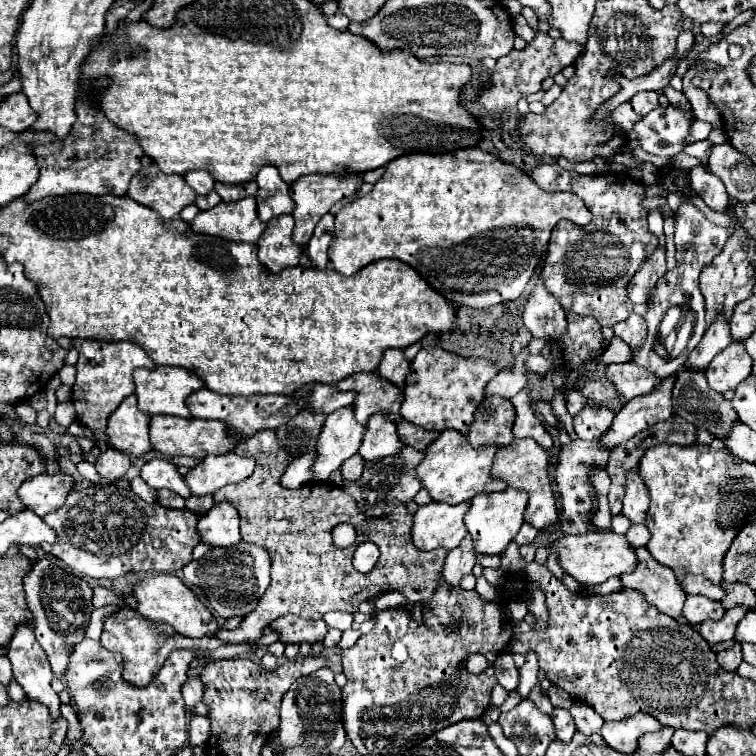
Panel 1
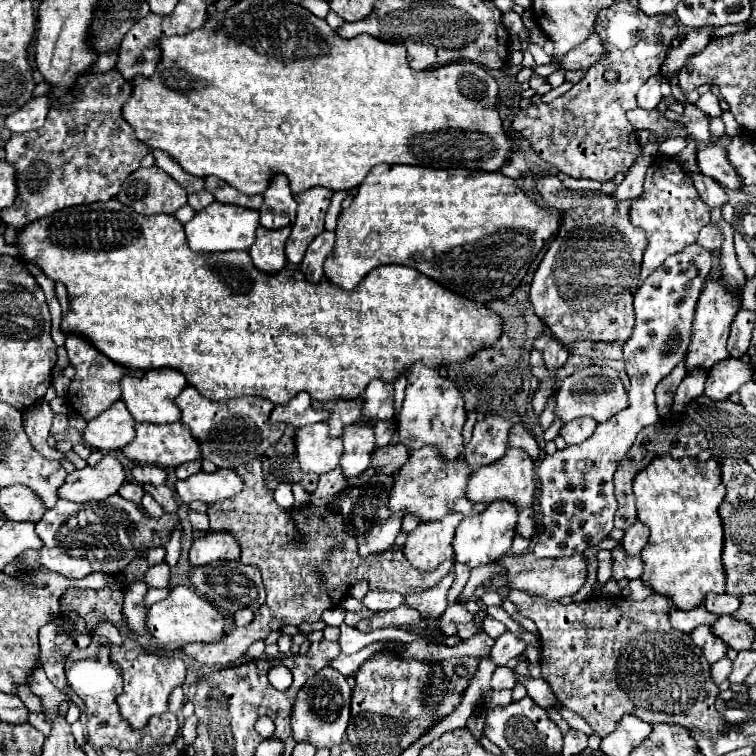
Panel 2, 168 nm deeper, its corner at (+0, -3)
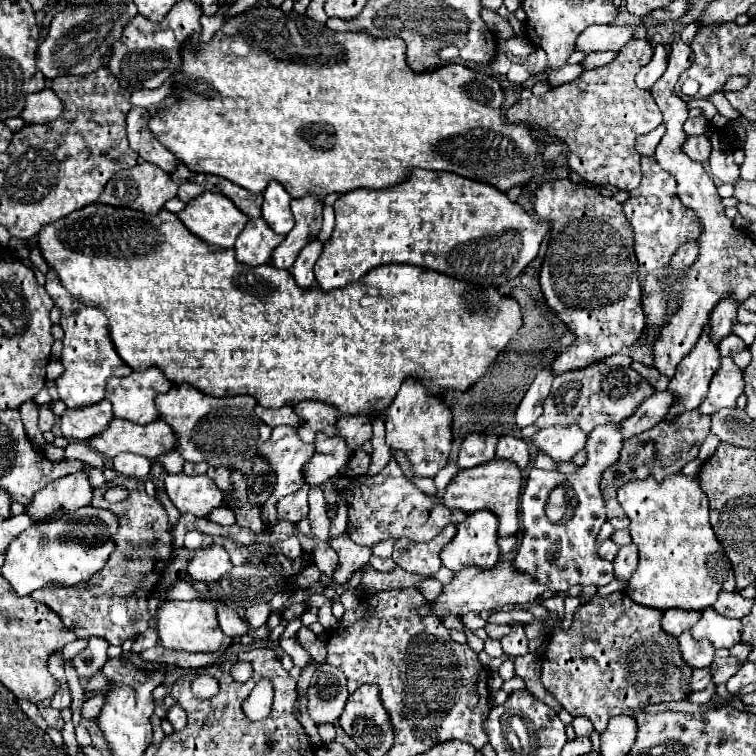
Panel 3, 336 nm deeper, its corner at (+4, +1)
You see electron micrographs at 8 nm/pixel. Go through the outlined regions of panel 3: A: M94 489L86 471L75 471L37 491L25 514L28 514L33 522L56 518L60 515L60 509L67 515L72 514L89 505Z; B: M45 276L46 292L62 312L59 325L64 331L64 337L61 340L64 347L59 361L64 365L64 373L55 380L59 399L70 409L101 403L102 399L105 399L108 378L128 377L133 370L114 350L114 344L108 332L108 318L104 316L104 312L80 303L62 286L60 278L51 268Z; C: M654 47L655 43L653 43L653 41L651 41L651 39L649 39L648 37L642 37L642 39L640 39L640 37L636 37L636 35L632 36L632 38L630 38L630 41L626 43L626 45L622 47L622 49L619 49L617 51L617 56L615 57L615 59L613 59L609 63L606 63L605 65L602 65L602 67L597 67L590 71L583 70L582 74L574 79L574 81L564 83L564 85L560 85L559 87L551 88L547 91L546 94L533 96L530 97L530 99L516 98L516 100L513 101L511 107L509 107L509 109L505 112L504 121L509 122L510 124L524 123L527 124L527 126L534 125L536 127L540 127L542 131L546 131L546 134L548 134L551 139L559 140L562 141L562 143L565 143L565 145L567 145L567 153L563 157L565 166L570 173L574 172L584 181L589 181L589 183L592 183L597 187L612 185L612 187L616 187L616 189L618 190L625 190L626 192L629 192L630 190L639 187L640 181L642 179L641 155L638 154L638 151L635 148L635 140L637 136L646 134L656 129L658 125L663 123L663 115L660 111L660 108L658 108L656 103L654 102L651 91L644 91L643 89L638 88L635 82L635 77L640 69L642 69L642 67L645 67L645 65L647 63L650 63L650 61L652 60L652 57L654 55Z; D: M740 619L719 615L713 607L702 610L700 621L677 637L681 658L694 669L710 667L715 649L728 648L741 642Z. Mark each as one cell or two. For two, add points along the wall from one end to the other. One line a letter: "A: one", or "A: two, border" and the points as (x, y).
A: one
B: one
C: one
D: two, border (689, 630), (694, 638), (706, 638), (715, 648)

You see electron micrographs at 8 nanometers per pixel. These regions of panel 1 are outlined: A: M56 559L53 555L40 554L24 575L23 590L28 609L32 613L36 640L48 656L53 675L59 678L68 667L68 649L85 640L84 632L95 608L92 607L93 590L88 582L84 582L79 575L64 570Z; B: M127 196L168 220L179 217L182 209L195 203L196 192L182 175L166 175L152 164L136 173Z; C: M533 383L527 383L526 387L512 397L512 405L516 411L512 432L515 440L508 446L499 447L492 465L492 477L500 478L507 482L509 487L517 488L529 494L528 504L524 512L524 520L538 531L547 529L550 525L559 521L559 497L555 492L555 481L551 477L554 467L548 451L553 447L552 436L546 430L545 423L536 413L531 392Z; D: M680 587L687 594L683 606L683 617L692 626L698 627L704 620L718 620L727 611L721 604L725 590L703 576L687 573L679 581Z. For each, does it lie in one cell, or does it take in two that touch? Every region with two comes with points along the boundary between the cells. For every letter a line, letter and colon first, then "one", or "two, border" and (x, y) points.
A: one
B: one
C: two, border (515, 439), (521, 437), (532, 438), (547, 451)
D: two, border (687, 595), (701, 594), (720, 601)

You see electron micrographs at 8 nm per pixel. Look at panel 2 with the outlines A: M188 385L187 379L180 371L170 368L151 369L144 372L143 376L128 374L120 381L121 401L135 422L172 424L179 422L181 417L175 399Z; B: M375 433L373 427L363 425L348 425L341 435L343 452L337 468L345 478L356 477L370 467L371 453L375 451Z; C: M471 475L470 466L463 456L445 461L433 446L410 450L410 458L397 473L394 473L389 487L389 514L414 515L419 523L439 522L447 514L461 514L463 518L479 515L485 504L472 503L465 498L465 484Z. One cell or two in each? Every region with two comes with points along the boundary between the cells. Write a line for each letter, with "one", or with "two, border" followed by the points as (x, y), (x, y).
A: one
B: one
C: one

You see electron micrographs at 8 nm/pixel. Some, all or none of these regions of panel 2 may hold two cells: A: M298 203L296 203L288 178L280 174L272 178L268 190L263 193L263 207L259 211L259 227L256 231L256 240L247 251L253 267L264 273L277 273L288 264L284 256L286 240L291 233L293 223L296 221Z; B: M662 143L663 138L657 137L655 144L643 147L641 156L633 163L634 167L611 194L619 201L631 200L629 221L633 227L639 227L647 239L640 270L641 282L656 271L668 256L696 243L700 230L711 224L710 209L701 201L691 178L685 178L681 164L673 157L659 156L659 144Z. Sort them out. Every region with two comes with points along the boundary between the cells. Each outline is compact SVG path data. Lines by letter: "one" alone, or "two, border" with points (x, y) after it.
A: two, border (259, 226), (261, 225), (269, 229), (278, 229), (285, 226), (290, 228)
B: two, border (658, 156), (656, 155), (646, 167), (642, 191), (631, 200)

